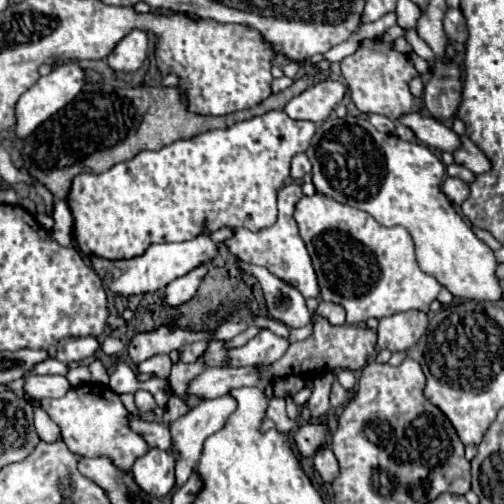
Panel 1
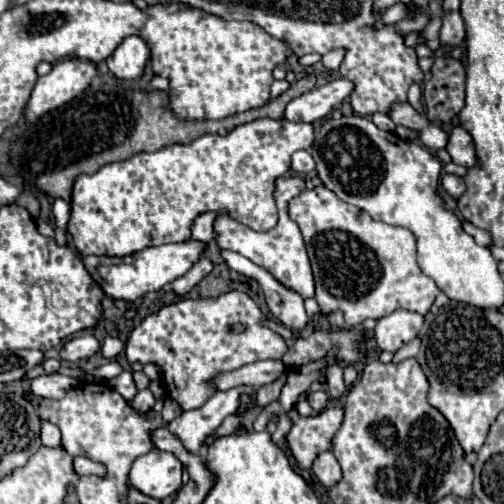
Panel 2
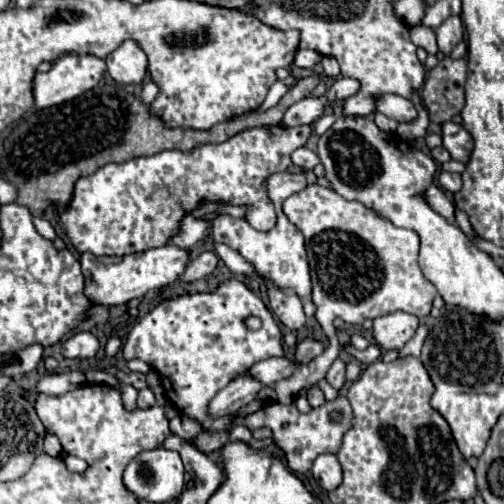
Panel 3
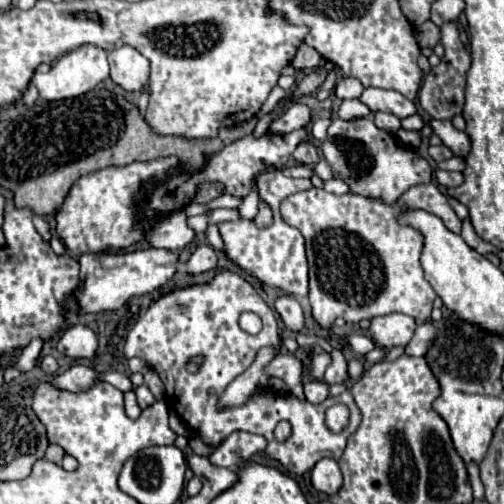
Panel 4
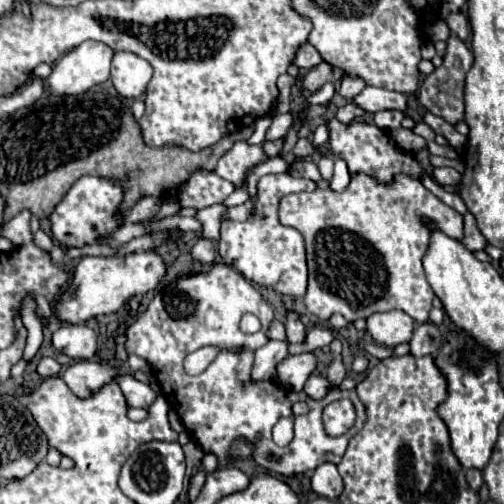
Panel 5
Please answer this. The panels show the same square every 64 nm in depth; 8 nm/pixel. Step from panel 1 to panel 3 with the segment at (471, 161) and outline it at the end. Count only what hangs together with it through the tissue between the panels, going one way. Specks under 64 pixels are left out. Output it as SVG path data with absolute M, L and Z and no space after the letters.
M454 122L442 124L442 138L444 138L444 148L450 152L454 160L464 164L470 160L474 140L460 124L454 124Z

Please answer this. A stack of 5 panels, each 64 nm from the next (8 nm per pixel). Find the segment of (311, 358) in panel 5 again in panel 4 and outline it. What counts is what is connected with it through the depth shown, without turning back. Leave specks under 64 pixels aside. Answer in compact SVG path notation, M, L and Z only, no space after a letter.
M278 354L266 368L264 368L266 376L268 378L282 378L288 386L290 386L290 392L296 396L296 398L304 398L304 392L302 392L302 376L304 376L304 366L298 358L290 356L290 354Z

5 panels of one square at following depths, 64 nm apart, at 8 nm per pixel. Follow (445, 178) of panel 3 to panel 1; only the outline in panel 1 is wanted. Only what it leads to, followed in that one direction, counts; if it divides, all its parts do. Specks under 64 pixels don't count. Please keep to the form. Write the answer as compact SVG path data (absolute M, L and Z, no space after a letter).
M446 178L442 184L442 192L448 196L448 200L456 206L460 206L470 196L470 186L462 182L460 178Z

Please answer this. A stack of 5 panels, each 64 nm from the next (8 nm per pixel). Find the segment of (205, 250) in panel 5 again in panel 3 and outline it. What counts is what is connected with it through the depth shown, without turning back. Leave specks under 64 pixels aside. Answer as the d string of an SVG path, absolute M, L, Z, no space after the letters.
M202 252L198 258L192 258L188 262L188 268L186 272L182 274L182 282L194 282L194 280L200 280L204 276L208 276L218 264L218 258L214 252Z

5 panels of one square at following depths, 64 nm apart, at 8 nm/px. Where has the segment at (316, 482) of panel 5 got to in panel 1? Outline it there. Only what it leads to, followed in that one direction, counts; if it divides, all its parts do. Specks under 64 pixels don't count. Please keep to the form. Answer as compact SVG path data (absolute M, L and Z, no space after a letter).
M320 448L314 456L314 468L326 482L332 482L338 472L338 460L330 448Z

